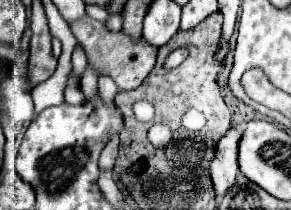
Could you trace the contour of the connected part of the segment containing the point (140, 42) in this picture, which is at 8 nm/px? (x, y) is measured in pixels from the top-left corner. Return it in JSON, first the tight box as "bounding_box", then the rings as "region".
{"bounding_box":[72,17,158,91],"region":[[[92,17],[80,21],[80,25],[74,25],[72,33],[76,35],[76,39],[82,41],[90,67],[98,75],[108,75],[122,91],[138,89],[142,85],[142,79],[148,77],[148,73],[156,65],[158,47],[152,47],[144,37],[128,39],[128,35],[124,35],[124,31],[110,31],[106,25],[102,25],[100,21],[96,21]]]}

